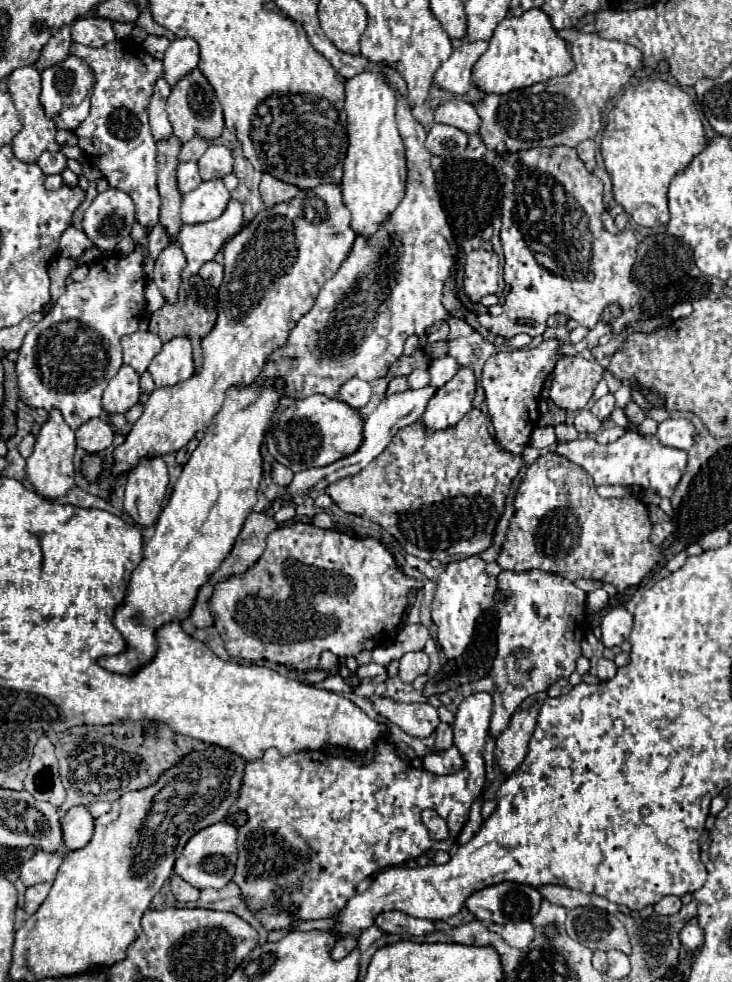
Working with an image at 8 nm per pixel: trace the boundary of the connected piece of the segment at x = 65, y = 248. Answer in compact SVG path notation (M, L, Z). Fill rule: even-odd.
M69 224L59 238L59 256L61 258L69 258L69 256L79 258L87 248L93 248L91 240L87 240L87 236L81 230L77 230L75 226Z

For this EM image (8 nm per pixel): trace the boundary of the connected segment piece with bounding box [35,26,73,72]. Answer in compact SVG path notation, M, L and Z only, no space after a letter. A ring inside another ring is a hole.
M63 26L57 34L51 36L51 40L43 46L35 66L39 72L43 72L45 68L49 66L55 66L55 64L61 64L67 56L69 56L69 46L71 46L71 32L69 32L69 26Z

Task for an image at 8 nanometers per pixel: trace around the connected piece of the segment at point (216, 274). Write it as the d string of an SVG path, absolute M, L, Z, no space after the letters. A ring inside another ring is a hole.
M207 262L207 264L201 266L199 276L201 276L205 282L209 282L211 286L219 288L219 286L221 286L221 280L223 280L223 266L217 264L217 262Z

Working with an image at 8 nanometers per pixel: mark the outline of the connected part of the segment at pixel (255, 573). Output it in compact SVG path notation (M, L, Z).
M293 522L287 526L279 526L275 528L269 536L267 536L267 548L263 552L263 556L243 574L233 574L227 580L215 584L213 596L209 600L209 608L215 620L215 628L221 634L223 642L225 642L225 650L229 652L229 656L235 658L245 658L245 660L271 660L275 664L285 664L287 668L297 668L297 670L315 670L321 658L323 650L333 652L335 656L357 656L363 650L373 650L377 648L383 638L391 632L395 632L399 628L399 624L403 622L403 614L405 614L405 606L407 606L407 594L411 588L419 588L421 584L409 576L403 576L395 564L395 558L391 556L391 552L375 538L355 538L349 536L345 532L339 530L323 530L317 528L313 524L305 524L305 522Z

